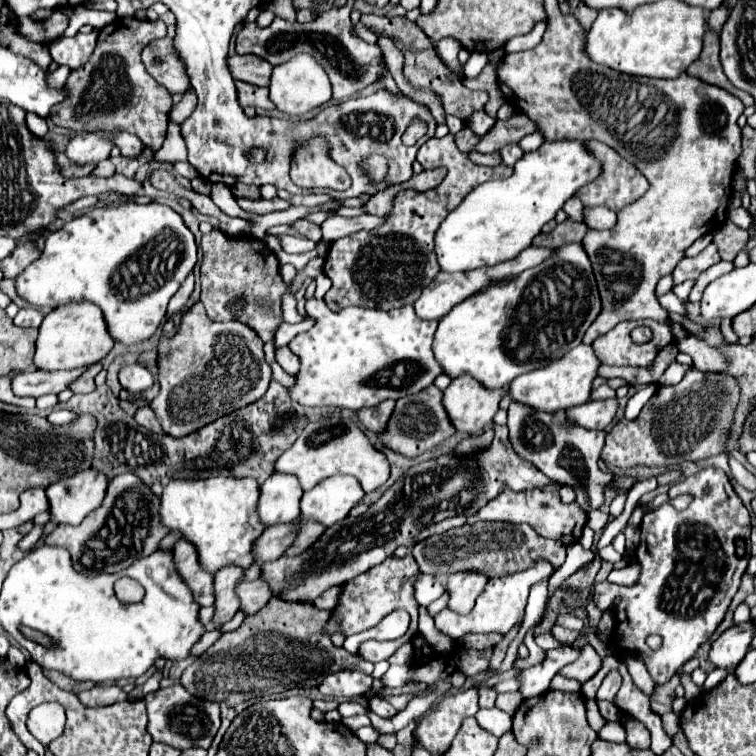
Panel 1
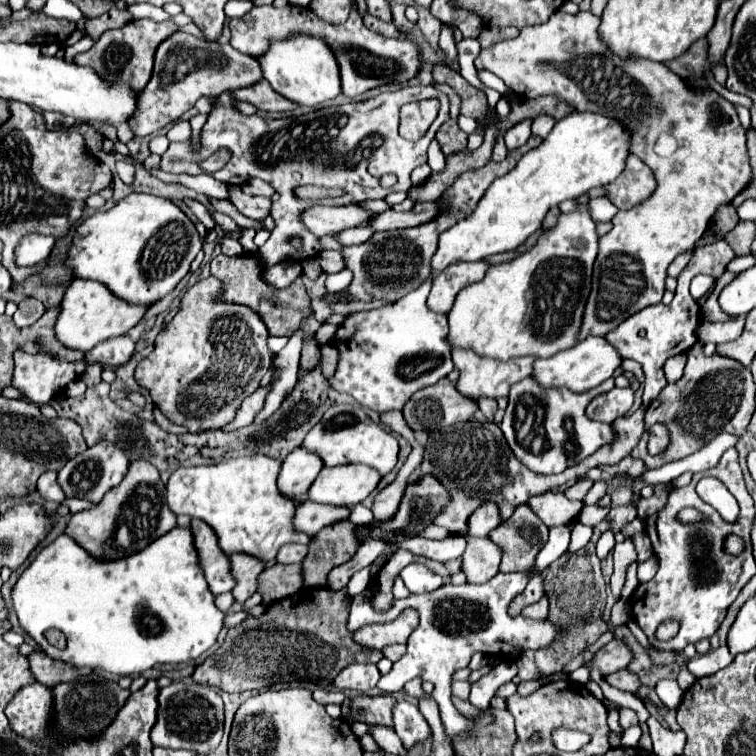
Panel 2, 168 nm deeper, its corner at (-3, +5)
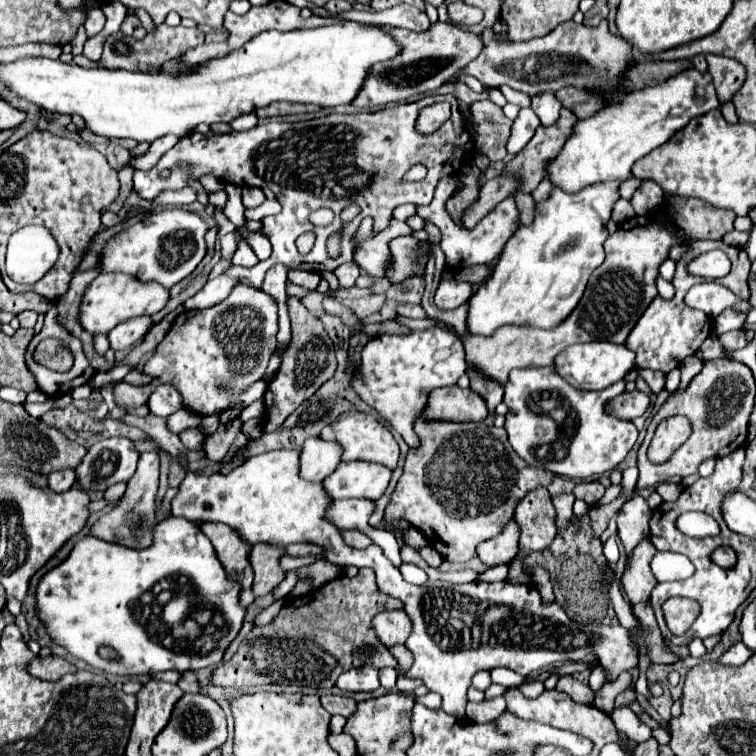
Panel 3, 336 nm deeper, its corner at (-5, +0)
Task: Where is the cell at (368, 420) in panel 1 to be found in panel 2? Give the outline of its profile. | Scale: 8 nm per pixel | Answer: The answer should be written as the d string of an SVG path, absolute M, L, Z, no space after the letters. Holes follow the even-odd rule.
M393 409L393 411L385 411L385 413L381 413L381 421L383 421L385 427L389 427L389 429L395 431L395 433L399 433L399 435L405 437L407 441L415 439L415 437L413 437L413 431L411 431L409 425L405 423L401 411L395 411L395 409Z

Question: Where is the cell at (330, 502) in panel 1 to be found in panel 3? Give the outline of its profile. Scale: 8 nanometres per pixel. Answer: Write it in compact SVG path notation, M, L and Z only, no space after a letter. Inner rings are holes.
M341 462L333 474L323 480L333 500L341 498L371 498L377 500L389 486L391 470L377 462Z

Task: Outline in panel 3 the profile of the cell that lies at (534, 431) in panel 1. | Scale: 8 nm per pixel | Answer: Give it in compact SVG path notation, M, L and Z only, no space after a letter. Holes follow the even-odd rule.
M553 366L545 368L515 368L509 374L509 380L505 384L505 404L509 406L507 420L505 420L505 430L509 434L509 442L513 450L527 460L531 466L541 466L557 476L571 478L571 480L585 480L591 476L601 476L615 466L623 462L627 452L633 448L637 440L637 428L629 420L619 420L611 414L605 412L605 404L619 396L625 390L625 380L619 380L605 390L599 392L589 392L589 390L579 390L567 384ZM543 398L557 398L561 406L569 408L569 414L575 420L575 436L563 446L551 448L551 444L557 444L559 440L559 430L543 430L543 416L551 418L545 414L541 408Z

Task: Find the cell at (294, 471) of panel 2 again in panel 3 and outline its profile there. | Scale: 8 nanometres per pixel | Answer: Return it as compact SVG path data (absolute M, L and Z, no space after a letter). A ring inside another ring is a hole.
M307 438L301 450L301 476L305 480L323 482L341 462L343 448L339 442L323 438Z

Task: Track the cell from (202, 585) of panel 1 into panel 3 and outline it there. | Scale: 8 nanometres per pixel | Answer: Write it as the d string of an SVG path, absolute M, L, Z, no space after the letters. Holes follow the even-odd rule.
M203 522L201 530L209 536L209 540L215 546L215 552L219 554L219 560L223 562L223 568L235 576L243 584L243 588L249 588L253 584L253 568L249 564L249 552L251 544L247 544L235 528L229 528L227 524L215 524L215 522Z

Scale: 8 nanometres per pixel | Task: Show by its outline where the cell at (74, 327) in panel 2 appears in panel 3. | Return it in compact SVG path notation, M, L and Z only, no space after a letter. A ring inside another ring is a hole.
M119 272L99 274L83 296L83 304L79 308L81 324L93 336L99 332L107 334L115 324L119 324L131 316L155 316L157 312L161 312L165 308L167 300L169 300L169 290L155 280L143 282L139 278L133 278L129 274L119 274Z

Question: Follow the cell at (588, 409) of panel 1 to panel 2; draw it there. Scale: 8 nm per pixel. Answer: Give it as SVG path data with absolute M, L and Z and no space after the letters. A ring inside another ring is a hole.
M611 389L595 397L587 407L587 417L601 423L613 423L617 417L623 417L633 405L633 389Z

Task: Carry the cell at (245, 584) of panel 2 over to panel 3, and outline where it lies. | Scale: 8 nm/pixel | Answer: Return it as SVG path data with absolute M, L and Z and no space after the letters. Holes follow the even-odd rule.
M273 544L253 546L251 550L251 566L255 572L253 592L257 596L269 594L285 578L285 570L279 566L279 560L283 554L285 550L281 546L273 546Z

